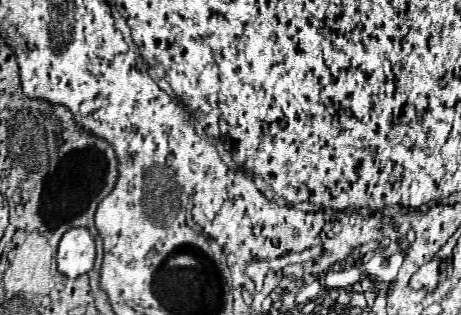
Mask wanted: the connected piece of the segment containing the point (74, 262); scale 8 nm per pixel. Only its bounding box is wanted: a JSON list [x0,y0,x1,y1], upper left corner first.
[57,228,95,278]

